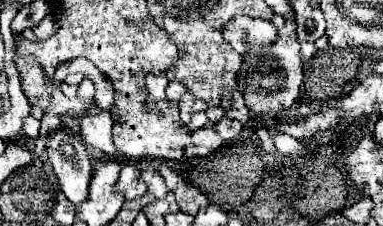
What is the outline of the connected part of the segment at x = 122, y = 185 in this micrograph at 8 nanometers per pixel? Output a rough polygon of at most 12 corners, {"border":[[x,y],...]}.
{"border":[[124,165],[116,181],[116,191],[126,199],[146,193],[138,181],[140,171]]}

